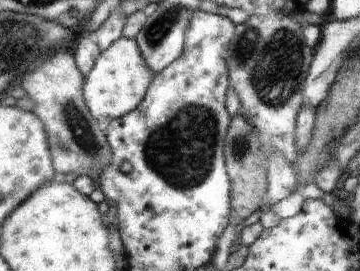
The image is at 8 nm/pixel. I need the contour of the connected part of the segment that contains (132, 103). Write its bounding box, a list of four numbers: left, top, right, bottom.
[84,36,153,126]

